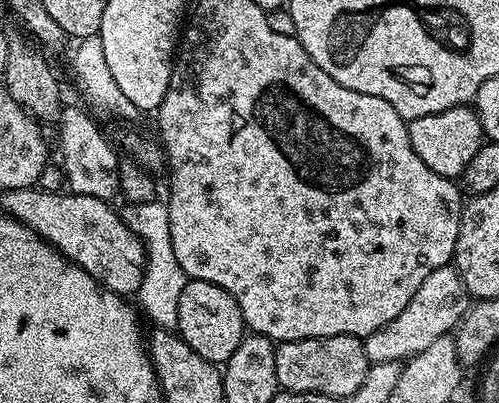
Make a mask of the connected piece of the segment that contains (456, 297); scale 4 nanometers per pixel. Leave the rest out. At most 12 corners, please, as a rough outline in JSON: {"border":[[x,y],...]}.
{"border":[[457,268],[432,270],[412,302],[365,337],[370,363],[405,362],[471,307]]}

